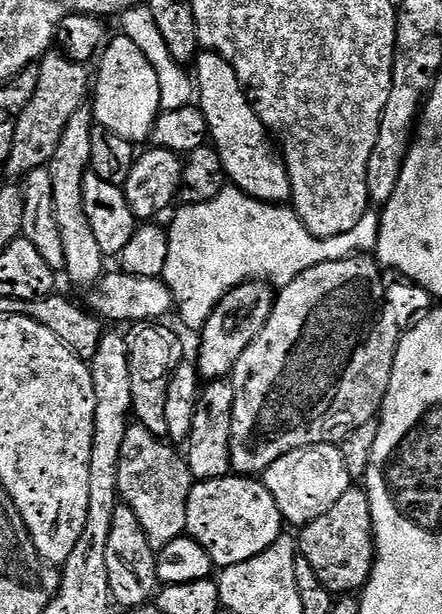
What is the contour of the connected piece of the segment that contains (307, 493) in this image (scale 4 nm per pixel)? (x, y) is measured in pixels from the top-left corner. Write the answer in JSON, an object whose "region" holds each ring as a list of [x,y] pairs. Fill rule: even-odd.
{"region":[[[336,443],[307,445],[304,449],[290,451],[263,470],[262,480],[270,495],[274,495],[285,522],[292,524],[293,521],[296,527],[326,515],[326,511],[330,511],[330,507],[354,485],[345,450]]]}

